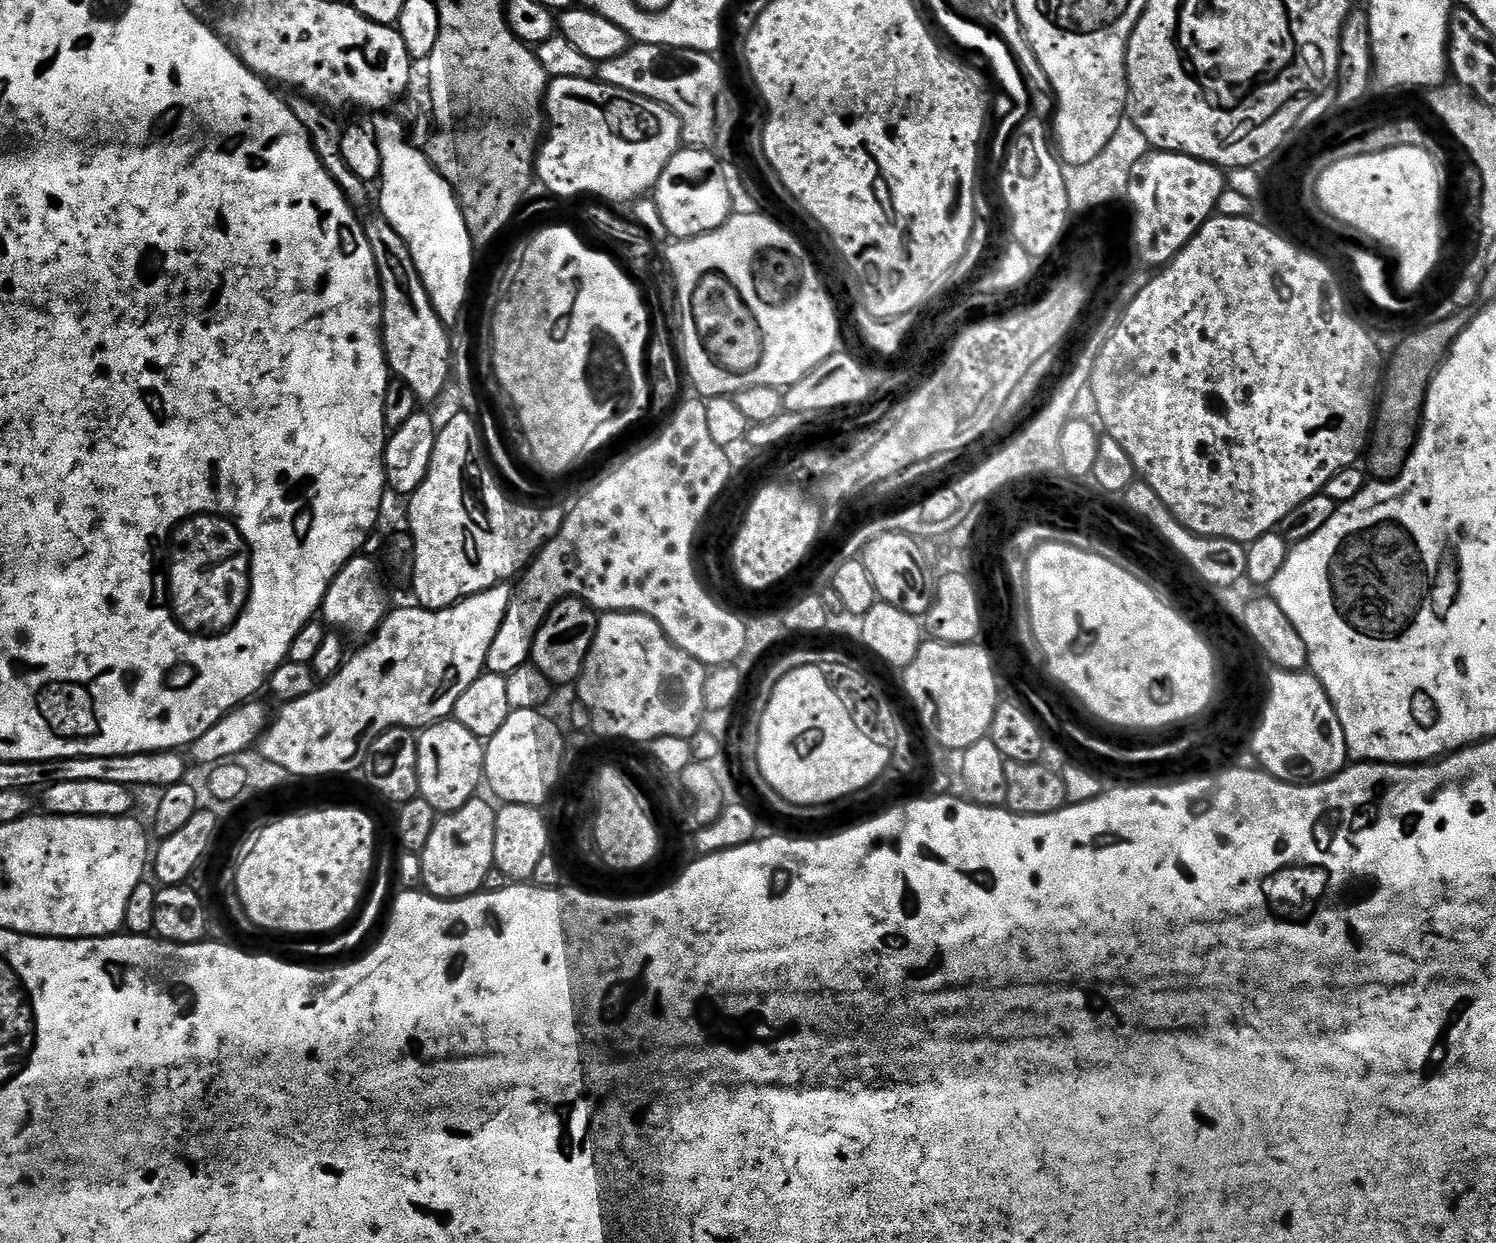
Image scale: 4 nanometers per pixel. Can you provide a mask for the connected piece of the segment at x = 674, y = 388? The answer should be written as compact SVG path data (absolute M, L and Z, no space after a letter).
M592 208L588 212L588 220L596 224L598 231L604 235L607 251L611 253L617 261L622 262L622 267L637 284L640 285L648 305L650 316L650 335L648 337L648 350L646 353L646 371L648 374L648 399L650 401L651 415L667 417L681 403L680 380L682 384L682 360L674 347L674 328L668 325L668 316L664 313L664 300L660 295L664 292L665 265L662 263L661 253L656 252L656 244L652 241L652 236L640 224L635 224L632 220L623 220L620 216L615 216L612 212L607 212L604 208Z

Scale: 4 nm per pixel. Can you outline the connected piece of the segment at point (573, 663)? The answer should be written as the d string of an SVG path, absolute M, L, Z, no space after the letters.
M575 598L559 600L536 632L532 643L531 663L535 664L538 670L542 670L542 674L546 674L546 678L550 678L553 685L575 685L580 679L586 654L594 642L597 619L597 613L584 601Z

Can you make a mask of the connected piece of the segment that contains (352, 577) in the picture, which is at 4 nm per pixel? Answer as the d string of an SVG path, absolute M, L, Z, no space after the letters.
M358 554L336 575L334 582L326 590L326 598L322 605L322 620L325 625L339 630L341 633L353 632L360 638L371 637L379 628L390 611L388 592L384 589L384 580L380 577L382 568L373 557Z

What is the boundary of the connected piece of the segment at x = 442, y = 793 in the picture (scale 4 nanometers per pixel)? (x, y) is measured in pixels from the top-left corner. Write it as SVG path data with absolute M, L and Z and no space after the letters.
M454 718L439 720L419 733L418 746L418 782L420 797L438 814L453 812L466 802L470 802L482 788L484 780L485 745L466 726L462 726Z

